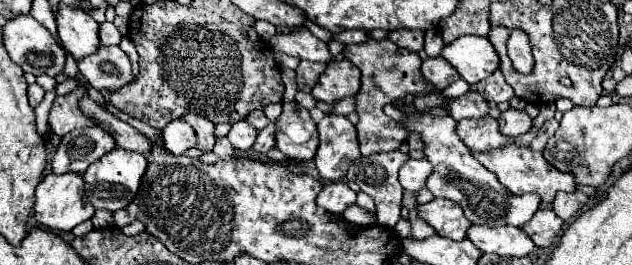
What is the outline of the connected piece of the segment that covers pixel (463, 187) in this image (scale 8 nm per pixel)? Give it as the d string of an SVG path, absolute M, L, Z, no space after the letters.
M416 110L408 114L400 124L408 132L416 132L424 142L424 156L432 164L432 174L426 180L426 188L434 194L434 198L446 198L462 206L464 216L472 224L486 224L486 226L524 226L532 214L538 210L540 198L536 194L524 194L514 196L510 190L506 190L494 174L490 174L476 158L470 154L470 150L464 146L464 142L456 134L456 120L450 116L432 116L424 110Z

